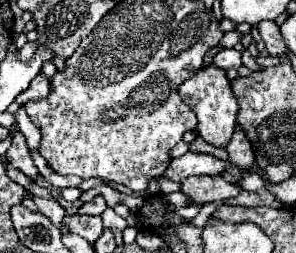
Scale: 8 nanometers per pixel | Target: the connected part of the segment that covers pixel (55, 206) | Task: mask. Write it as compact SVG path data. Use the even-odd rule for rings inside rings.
M33 196L33 202L37 204L37 208L39 208L39 212L41 214L45 214L63 234L65 232L69 232L65 226L63 226L63 218L65 218L65 210L61 208L61 204L59 202L53 202L53 200L47 200L47 198L37 198L37 196Z

